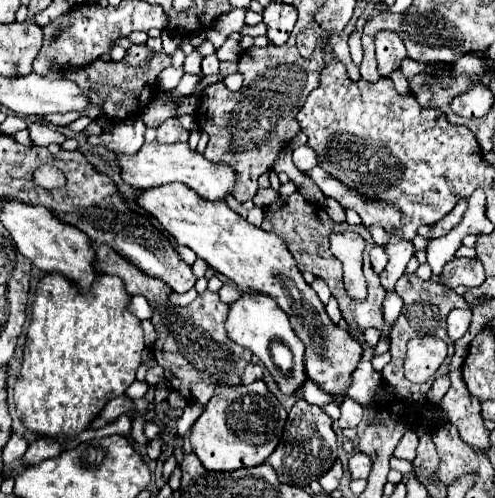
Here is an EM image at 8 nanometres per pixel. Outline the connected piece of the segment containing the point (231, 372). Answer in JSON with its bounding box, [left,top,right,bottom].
[93,243,253,405]

